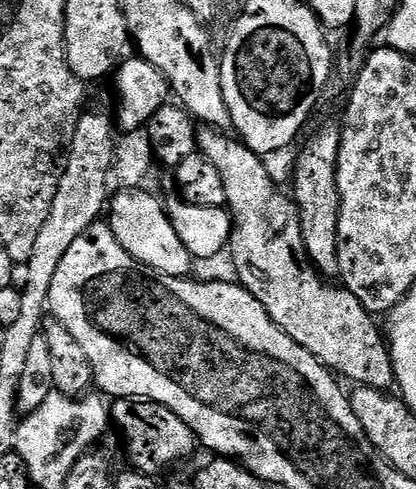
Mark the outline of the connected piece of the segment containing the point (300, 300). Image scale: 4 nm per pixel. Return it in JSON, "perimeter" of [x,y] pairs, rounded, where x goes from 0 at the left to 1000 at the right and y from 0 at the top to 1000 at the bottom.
{"perimeter":[[[481,262],[471,272],[471,305],[534,360],[543,384],[546,427],[563,448],[563,476],[553,489],[558,544],[567,550],[565,575],[584,585],[649,646],[697,695],[707,695],[728,716],[745,720],[772,748],[788,751],[820,775],[839,773],[856,789],[887,789],[901,798],[940,800],[947,789],[942,730],[933,724],[925,685],[904,669],[906,652],[825,583],[781,573],[767,552],[743,534],[728,499],[721,425],[700,403],[692,405],[663,382],[649,350],[635,342],[637,325],[601,305],[575,280],[507,262]]]}

